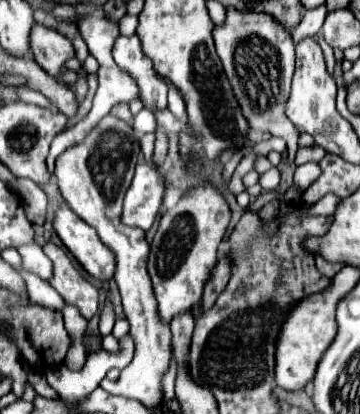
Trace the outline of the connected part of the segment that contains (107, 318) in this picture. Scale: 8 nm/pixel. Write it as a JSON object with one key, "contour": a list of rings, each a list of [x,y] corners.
{"contour":[[[106,305],[106,307],[102,309],[102,313],[100,313],[100,325],[98,325],[98,327],[100,327],[100,335],[102,335],[102,337],[112,331],[112,327],[114,327],[114,313],[112,313],[110,305]]]}

